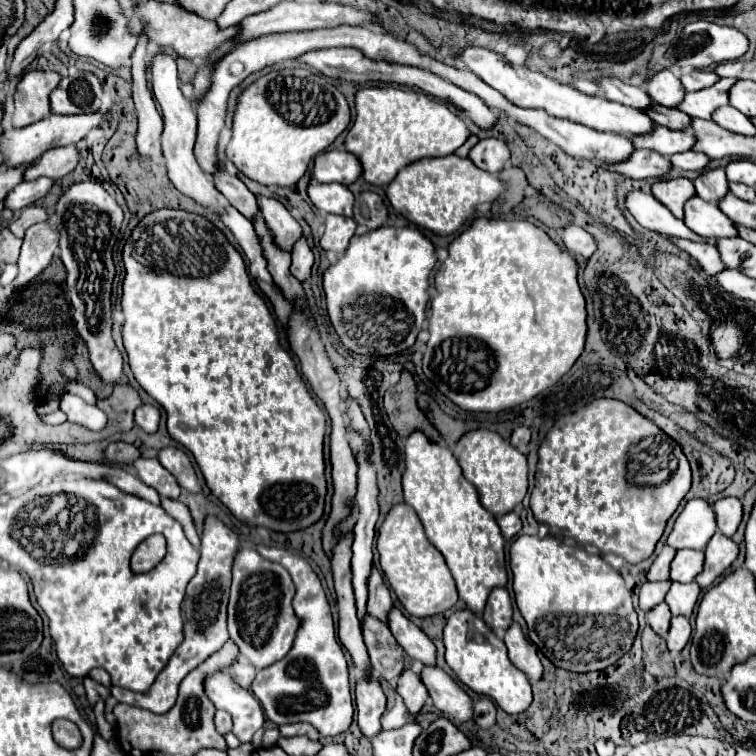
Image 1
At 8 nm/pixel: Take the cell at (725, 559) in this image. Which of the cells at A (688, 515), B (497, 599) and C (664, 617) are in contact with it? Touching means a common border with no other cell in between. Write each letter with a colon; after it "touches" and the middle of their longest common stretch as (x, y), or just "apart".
A: touches (710, 539)
B: apart
C: apart

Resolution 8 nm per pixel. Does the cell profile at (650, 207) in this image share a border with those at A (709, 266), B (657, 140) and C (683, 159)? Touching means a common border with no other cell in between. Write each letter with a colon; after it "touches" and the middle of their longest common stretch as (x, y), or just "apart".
A: touches (692, 241)
B: apart
C: apart

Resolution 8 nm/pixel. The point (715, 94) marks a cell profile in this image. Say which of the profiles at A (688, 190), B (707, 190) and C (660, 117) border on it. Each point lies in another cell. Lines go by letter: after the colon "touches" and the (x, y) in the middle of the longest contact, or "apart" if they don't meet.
A: apart
B: apart
C: touches (685, 112)

